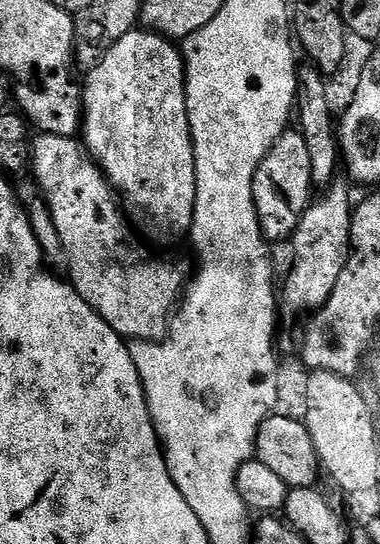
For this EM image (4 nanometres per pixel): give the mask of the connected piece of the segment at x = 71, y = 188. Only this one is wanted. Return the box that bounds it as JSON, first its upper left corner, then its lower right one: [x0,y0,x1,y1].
[32,134,188,341]

